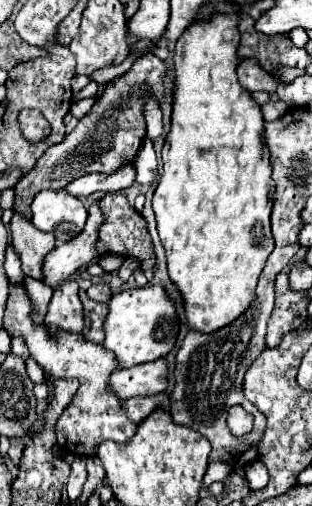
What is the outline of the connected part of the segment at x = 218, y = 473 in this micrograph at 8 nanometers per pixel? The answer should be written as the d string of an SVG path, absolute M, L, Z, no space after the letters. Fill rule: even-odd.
M210 464L206 474L204 474L203 484L205 487L209 487L212 482L216 480L224 480L230 472L226 470L226 466L220 466L220 464Z

